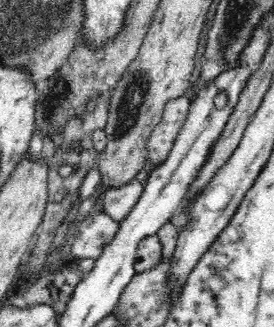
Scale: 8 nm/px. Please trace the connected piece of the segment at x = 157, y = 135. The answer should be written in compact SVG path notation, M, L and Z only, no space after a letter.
M184 96L166 101L158 126L150 133L147 149L155 165L163 163L186 122L190 100Z

